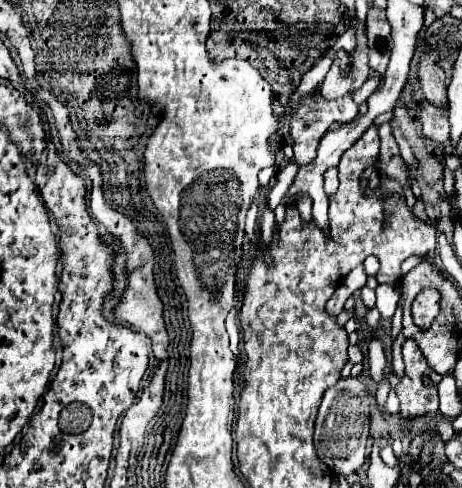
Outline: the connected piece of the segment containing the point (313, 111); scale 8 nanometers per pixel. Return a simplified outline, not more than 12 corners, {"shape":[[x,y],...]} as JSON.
{"shape":[[371,72],[359,90],[327,100],[307,94],[291,108],[295,160],[313,162],[321,136],[353,120],[377,90]]}

